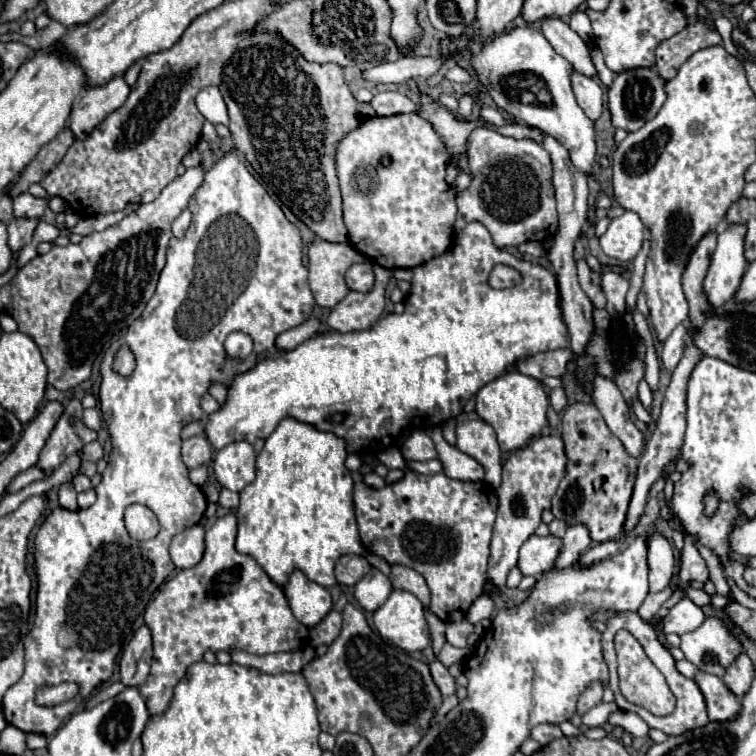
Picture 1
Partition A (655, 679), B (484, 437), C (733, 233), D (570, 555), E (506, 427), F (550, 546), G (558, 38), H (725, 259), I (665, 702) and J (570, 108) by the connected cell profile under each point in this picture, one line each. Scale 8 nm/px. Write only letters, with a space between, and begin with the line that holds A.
A I
B
C H
D
E
F
G
J

